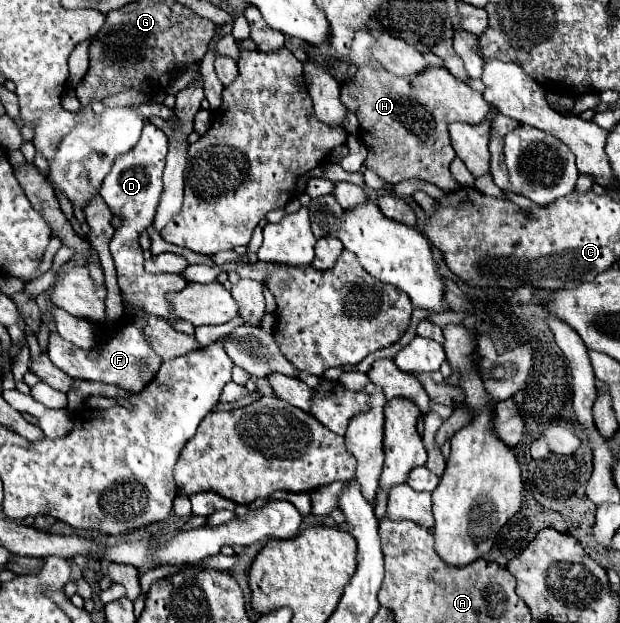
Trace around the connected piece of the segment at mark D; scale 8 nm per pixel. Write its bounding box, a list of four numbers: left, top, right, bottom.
[101,123,187,317]

